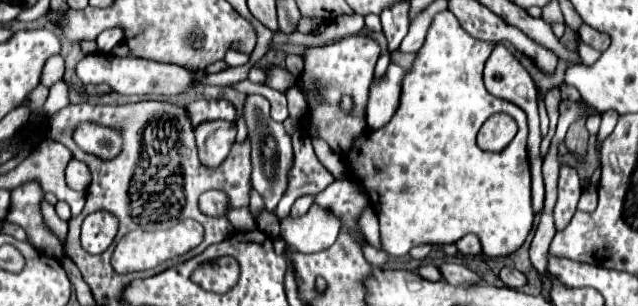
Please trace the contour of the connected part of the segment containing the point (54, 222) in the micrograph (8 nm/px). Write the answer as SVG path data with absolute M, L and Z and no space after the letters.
M43 201L43 205L41 205L41 209L43 209L43 217L45 217L45 223L47 223L47 227L63 241L65 239L65 235L67 235L67 223L65 221L61 221L59 217L57 217L57 213L55 213L55 209L51 207L51 205L47 205L45 201Z

